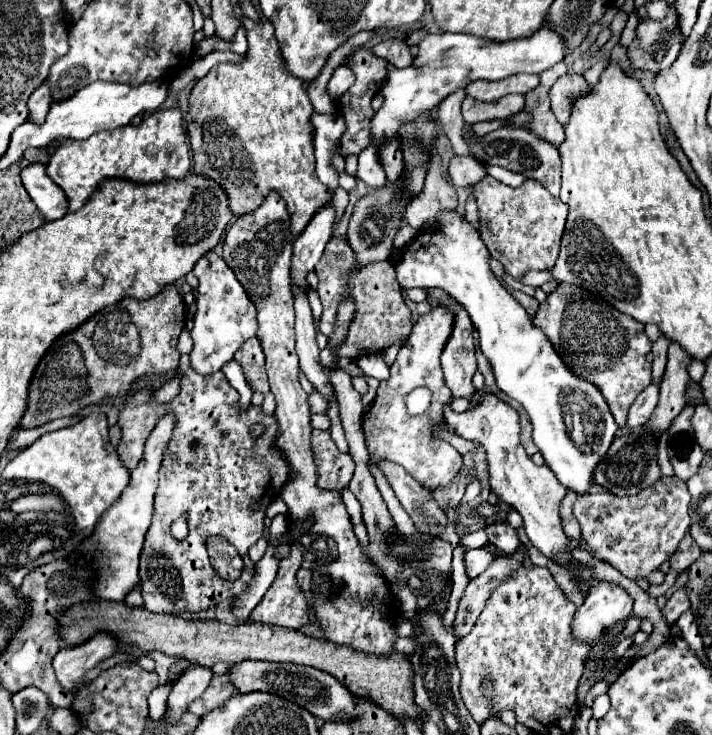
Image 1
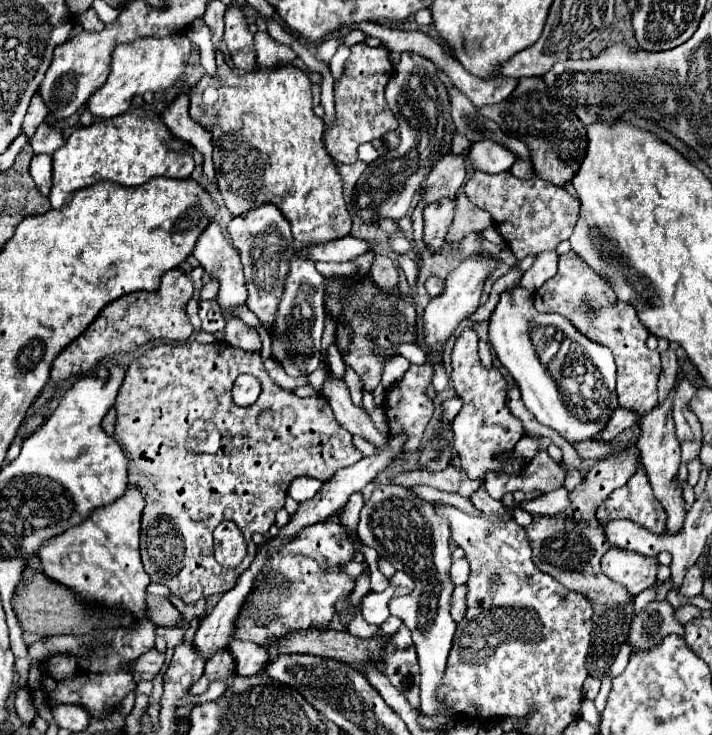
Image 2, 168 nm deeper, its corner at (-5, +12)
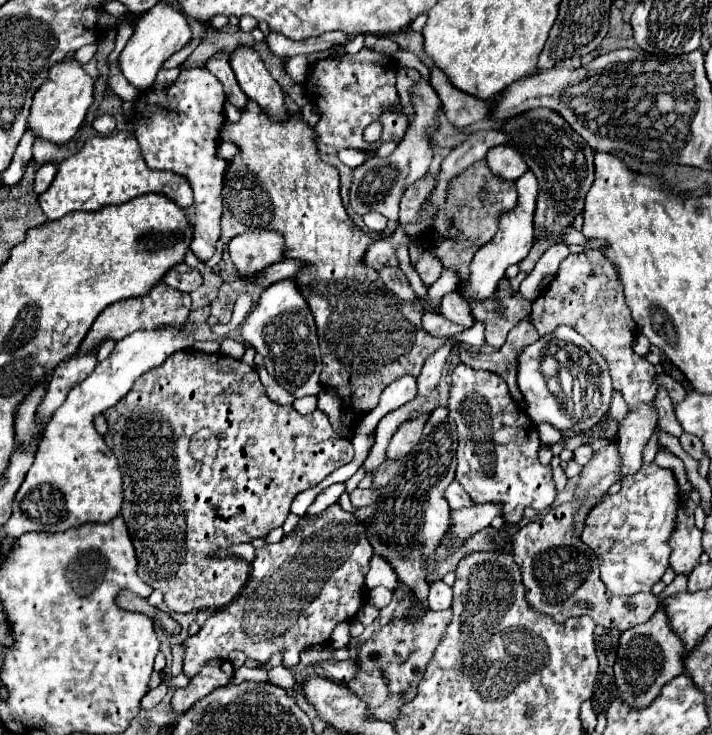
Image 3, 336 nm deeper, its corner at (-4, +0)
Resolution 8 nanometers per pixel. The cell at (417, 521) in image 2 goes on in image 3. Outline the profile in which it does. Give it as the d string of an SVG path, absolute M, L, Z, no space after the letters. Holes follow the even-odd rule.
M435 408L423 428L421 440L405 460L401 460L397 474L389 480L385 492L377 498L375 504L367 508L347 506L359 520L365 522L367 540L373 550L387 558L395 568L401 582L411 586L415 598L423 602L423 608L417 616L427 610L427 592L429 584L425 580L427 568L425 558L437 550L445 532L449 530L449 504L443 498L445 488L455 478L455 450L457 450L457 430L449 418L447 408Z

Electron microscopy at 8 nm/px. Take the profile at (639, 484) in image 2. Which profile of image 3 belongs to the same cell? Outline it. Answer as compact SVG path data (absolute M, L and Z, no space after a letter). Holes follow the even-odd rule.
M655 462L643 464L641 470L633 476L625 476L621 486L615 492L609 492L591 512L585 522L585 530L581 540L589 544L589 548L599 558L601 566L601 580L605 586L619 596L633 596L639 592L651 592L653 584L661 580L665 570L669 568L669 538L677 528L677 508L679 508L679 482L673 470L661 468Z

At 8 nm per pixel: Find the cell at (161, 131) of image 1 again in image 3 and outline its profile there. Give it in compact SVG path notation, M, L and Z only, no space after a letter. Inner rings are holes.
M123 130L107 136L93 136L77 154L65 158L59 164L57 176L51 186L43 194L39 194L39 204L49 220L59 220L73 210L95 212L103 206L123 204L133 200L135 196L149 192L165 194L181 208L189 208L193 204L193 192L189 188L189 182L173 172L149 170L145 160L141 158L141 150L133 132Z

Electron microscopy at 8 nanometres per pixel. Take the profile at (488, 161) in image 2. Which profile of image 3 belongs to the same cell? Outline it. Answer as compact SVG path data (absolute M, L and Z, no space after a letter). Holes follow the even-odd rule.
M501 144L501 146L493 148L493 150L489 150L487 152L487 162L489 162L489 168L497 176L501 176L505 180L517 180L527 172L525 160L509 144Z

